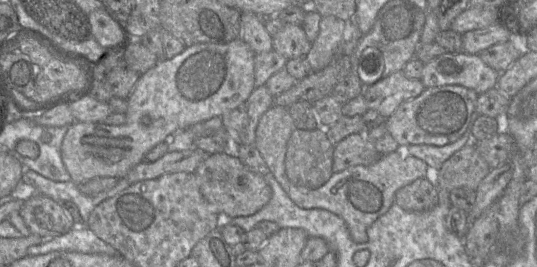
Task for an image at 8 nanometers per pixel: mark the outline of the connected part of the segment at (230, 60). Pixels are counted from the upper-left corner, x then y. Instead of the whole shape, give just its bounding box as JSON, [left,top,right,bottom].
[61,38,255,184]

